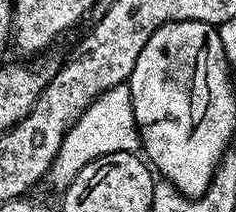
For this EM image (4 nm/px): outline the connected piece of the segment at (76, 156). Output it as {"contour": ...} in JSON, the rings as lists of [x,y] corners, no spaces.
{"contour":[[[121,83],[108,89],[100,97],[96,97],[96,101],[92,101],[90,108],[78,118],[76,125],[72,125],[72,129],[66,134],[60,145],[60,153],[56,153],[56,157],[52,161],[48,183],[55,187],[55,192],[61,193],[73,181],[76,173],[80,173],[80,169],[84,169],[84,165],[88,165],[108,153],[137,152],[139,147],[138,126],[132,109],[130,89],[126,83]]]}

